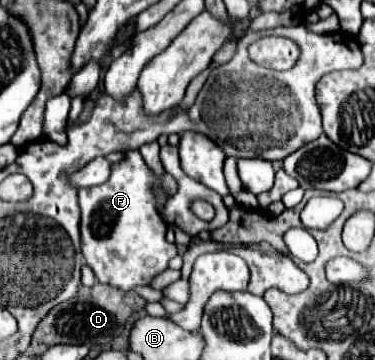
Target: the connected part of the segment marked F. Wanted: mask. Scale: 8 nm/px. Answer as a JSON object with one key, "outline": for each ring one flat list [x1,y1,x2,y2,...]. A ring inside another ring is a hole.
{"outline":[[130,150,122,162,112,164,110,178,104,184,78,190,82,254,98,282,112,284,120,290,132,290,140,284,148,286,150,280,166,270,168,262,178,254,176,246,168,244,164,238,168,226,158,212,154,186,166,196,172,196,176,190,176,182,170,174,154,178,142,154]]}

